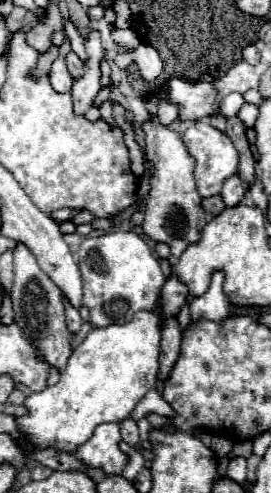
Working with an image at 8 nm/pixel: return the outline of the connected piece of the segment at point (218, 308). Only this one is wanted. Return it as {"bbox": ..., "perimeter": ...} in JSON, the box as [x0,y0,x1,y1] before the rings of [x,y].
{"bbox":[190,273,230,321],"perimeter":[[[214,273],[208,291],[190,301],[190,317],[192,317],[192,321],[200,321],[200,319],[224,321],[228,317],[230,303],[226,299],[226,295],[222,293],[222,281],[224,281],[224,275]]]}

